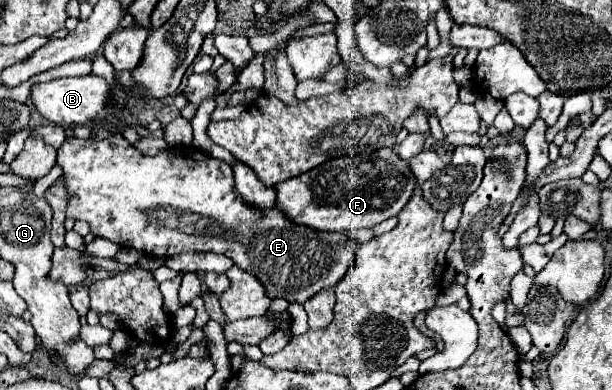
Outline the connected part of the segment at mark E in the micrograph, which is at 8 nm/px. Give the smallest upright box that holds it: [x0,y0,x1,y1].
[57,135,357,305]

